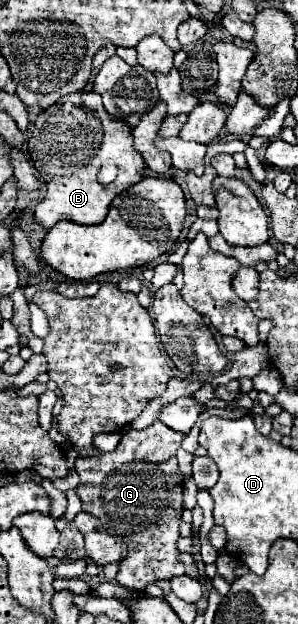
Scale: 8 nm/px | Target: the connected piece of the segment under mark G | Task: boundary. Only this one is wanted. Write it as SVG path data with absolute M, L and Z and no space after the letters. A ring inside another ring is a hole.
M155 420L145 430L129 430L123 434L113 452L101 456L77 458L75 468L81 476L77 494L81 496L83 510L93 514L103 528L127 546L127 558L119 562L115 582L131 588L145 590L147 584L159 578L173 578L185 574L179 560L177 538L183 514L183 474L179 470L175 452L181 446L183 434L163 426Z

